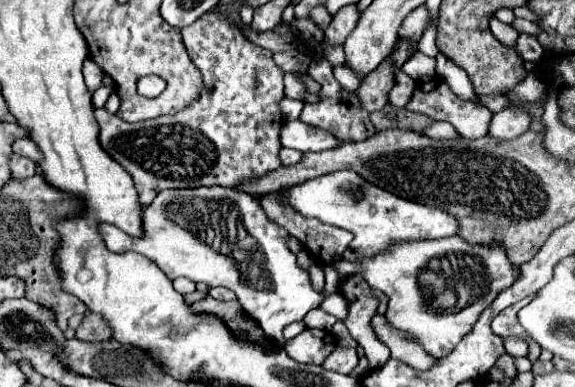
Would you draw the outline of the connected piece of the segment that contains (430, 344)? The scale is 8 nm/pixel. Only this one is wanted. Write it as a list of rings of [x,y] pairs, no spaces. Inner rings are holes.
[[[451,236],[451,238],[439,238],[439,240],[415,240],[415,242],[401,242],[391,246],[387,252],[377,254],[375,258],[363,258],[363,260],[341,260],[335,262],[339,274],[353,274],[353,272],[363,272],[365,280],[369,282],[369,286],[383,290],[389,296],[389,308],[385,318],[399,330],[409,332],[413,338],[417,338],[421,342],[421,346],[435,358],[443,358],[447,356],[457,344],[459,340],[471,330],[471,326],[475,324],[475,318],[479,318],[479,314],[495,300],[495,296],[505,290],[507,286],[511,286],[511,282],[517,278],[517,268],[507,260],[505,250],[501,246],[471,246],[465,244],[461,238]],[[433,260],[441,262],[441,260],[449,260],[449,270],[445,272],[445,268],[441,268],[437,264],[437,268],[433,266]],[[431,274],[437,274],[439,280],[447,280],[443,290],[437,292],[431,284]]]

